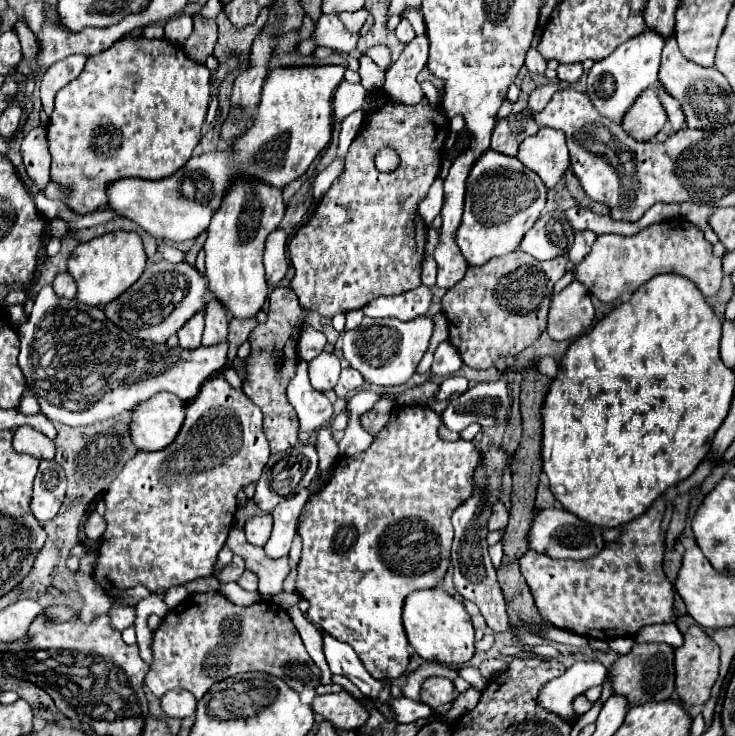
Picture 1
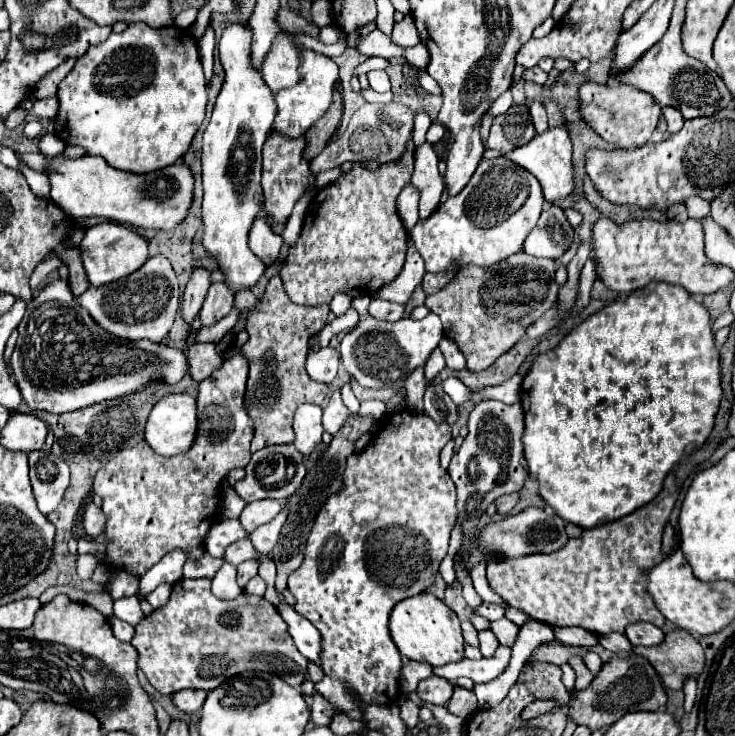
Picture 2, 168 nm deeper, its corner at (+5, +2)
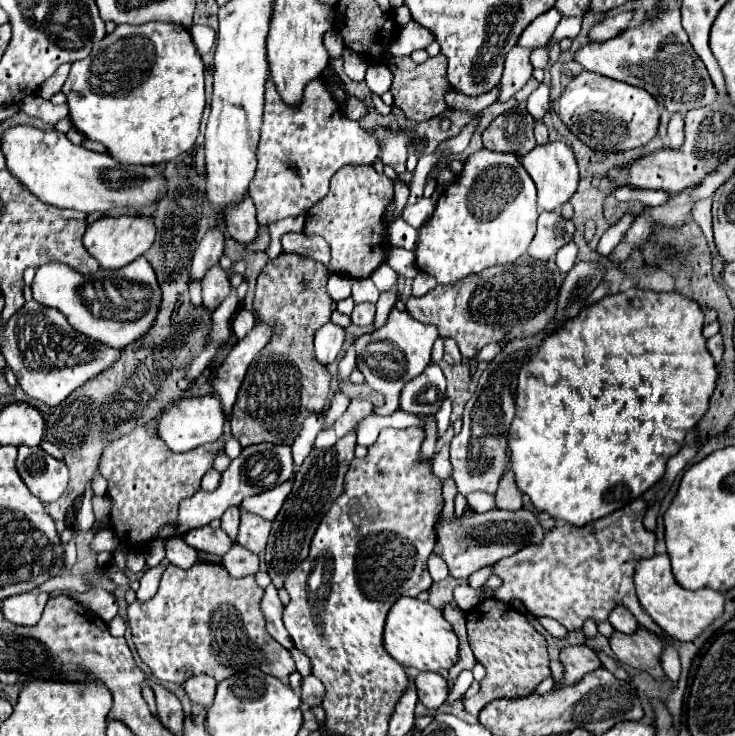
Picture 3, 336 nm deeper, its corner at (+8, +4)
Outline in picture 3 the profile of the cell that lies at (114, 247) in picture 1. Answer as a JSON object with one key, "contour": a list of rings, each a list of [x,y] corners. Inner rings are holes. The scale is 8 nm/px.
{"contour":[[[102,216],[92,222],[84,234],[86,250],[98,260],[100,268],[122,268],[142,256],[154,242],[156,226],[152,216]]]}

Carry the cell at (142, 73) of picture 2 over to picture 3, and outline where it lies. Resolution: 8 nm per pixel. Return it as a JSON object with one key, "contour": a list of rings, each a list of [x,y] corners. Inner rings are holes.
{"contour":[[[146,22],[140,26],[132,26],[132,24],[120,24],[116,26],[116,30],[112,34],[106,34],[104,40],[100,40],[100,44],[96,44],[96,48],[92,48],[94,56],[88,56],[84,60],[78,60],[76,64],[72,64],[72,70],[66,78],[66,84],[62,88],[62,92],[68,98],[68,106],[70,106],[70,118],[74,128],[78,128],[86,138],[90,140],[98,140],[102,142],[110,156],[116,158],[118,162],[124,164],[160,164],[160,162],[170,162],[176,156],[188,152],[188,148],[192,148],[192,144],[196,142],[198,136],[198,128],[200,128],[200,118],[202,118],[202,110],[204,110],[204,64],[200,60],[200,54],[192,42],[192,36],[188,32],[188,28],[184,28],[182,24],[172,24],[172,22]]]}

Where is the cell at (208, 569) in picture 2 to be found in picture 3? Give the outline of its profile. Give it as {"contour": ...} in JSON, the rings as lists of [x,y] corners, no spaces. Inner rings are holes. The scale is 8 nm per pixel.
{"contour":[[[172,536],[172,538],[166,540],[166,558],[168,558],[170,564],[174,564],[174,566],[190,568],[190,566],[196,562],[198,552],[192,550],[182,538]]]}

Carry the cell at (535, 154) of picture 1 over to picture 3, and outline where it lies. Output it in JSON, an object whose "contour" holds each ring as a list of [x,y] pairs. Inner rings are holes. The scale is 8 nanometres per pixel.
{"contour":[[[548,142],[546,146],[536,146],[532,152],[520,158],[522,166],[534,180],[538,188],[538,210],[556,210],[558,206],[566,204],[578,186],[578,166],[574,152],[564,142]]]}

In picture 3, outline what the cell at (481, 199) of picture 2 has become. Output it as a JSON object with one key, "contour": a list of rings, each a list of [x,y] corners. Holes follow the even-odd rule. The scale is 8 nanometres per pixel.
{"contour":[[[482,148],[466,158],[456,182],[444,188],[432,218],[418,230],[416,264],[440,284],[456,284],[484,268],[518,260],[536,234],[536,220],[536,186],[520,168],[520,158]]]}

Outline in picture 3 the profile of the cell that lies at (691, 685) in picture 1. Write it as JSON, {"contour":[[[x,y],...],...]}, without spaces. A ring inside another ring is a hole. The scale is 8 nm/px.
{"contour":[[[638,628],[632,634],[622,634],[614,630],[608,642],[622,664],[650,672],[656,680],[666,678],[660,668],[660,652],[664,644],[656,634],[648,632],[646,628]]]}

